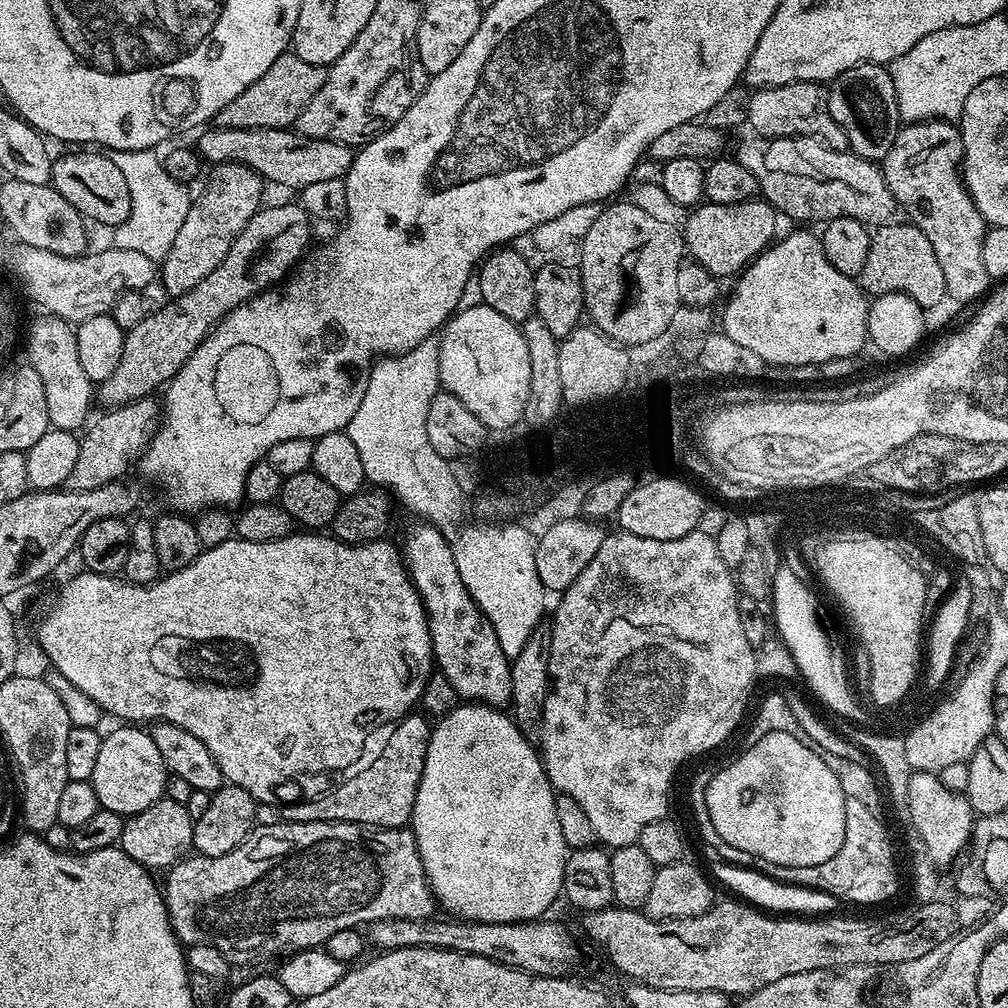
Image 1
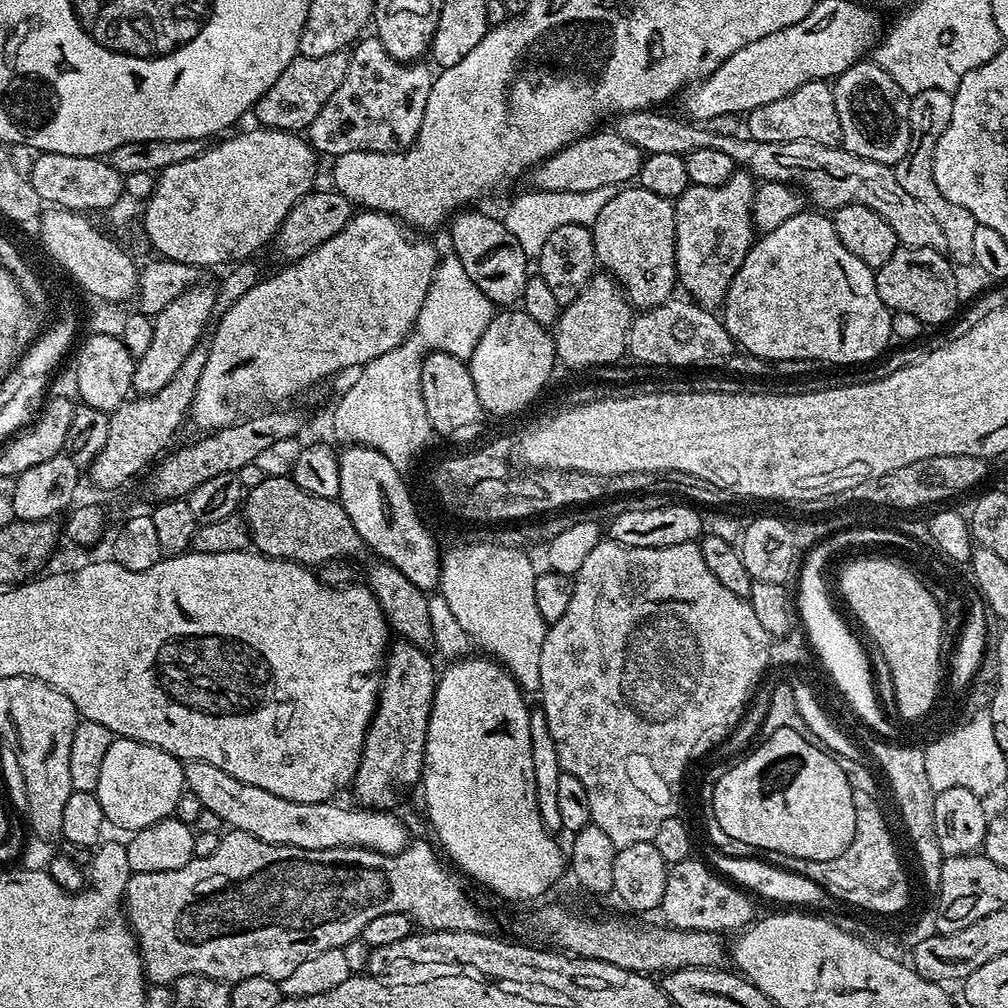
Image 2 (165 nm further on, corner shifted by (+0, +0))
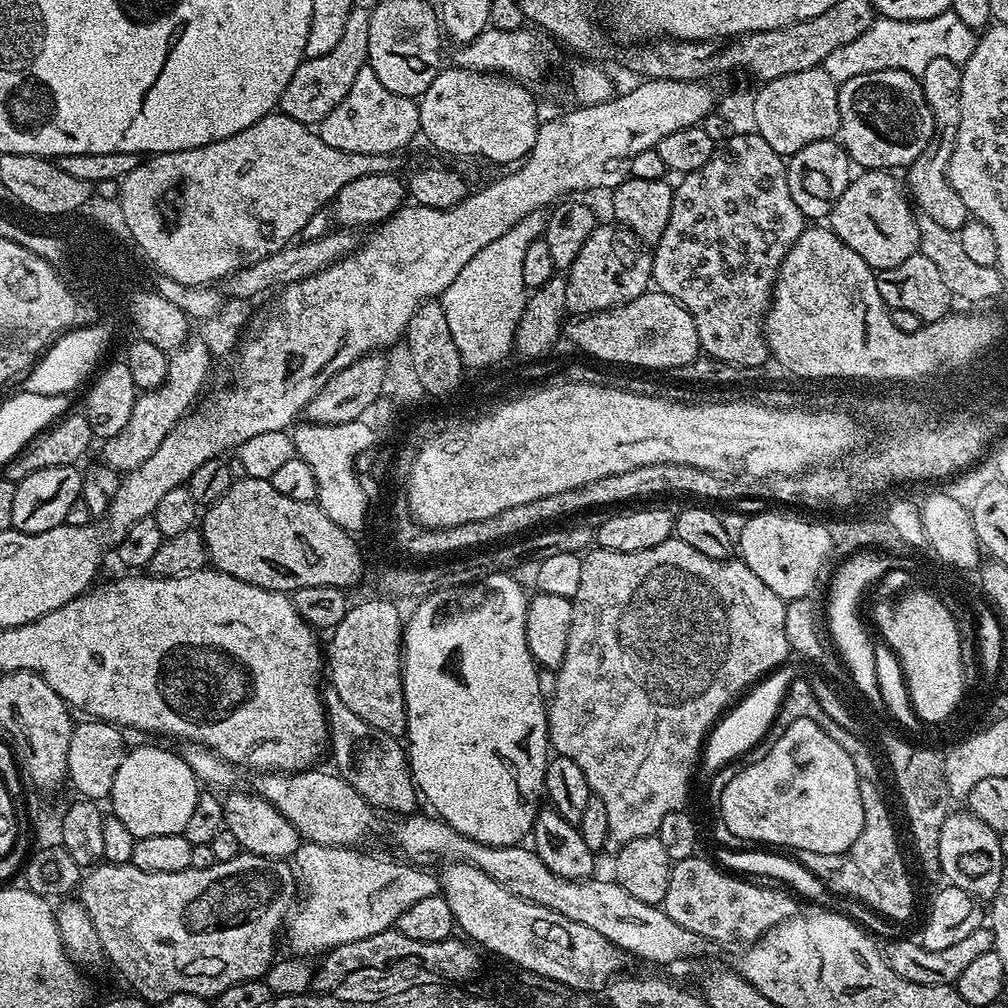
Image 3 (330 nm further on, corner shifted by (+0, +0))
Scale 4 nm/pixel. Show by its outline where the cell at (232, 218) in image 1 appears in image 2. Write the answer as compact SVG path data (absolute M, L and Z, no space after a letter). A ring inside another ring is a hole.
M203 282L197 283L182 294L178 294L174 302L170 302L154 317L152 322L154 339L150 341L146 354L136 360L136 369L132 379L133 393L155 394L174 378L182 362L186 361L187 354L193 350L194 344L206 332L208 319L210 319L210 324L217 311L214 306L215 294L215 287L207 288Z

